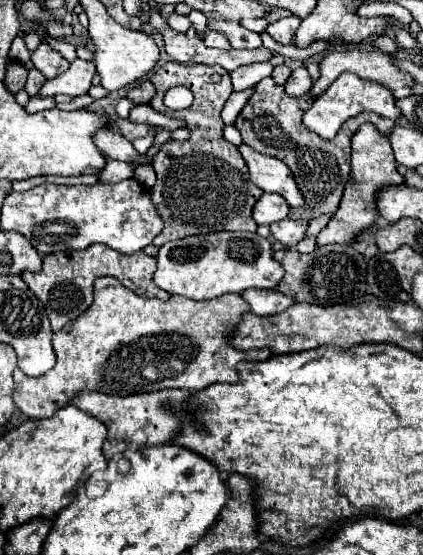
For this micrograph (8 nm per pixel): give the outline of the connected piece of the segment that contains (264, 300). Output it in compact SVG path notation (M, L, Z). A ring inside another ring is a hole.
M251 288L243 292L245 302L251 306L251 312L259 314L259 316L271 316L271 314L279 314L283 310L287 310L291 304L295 304L293 298L281 294L279 290L259 290L259 288Z

